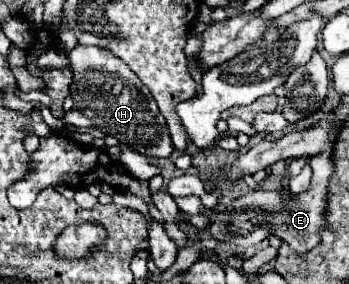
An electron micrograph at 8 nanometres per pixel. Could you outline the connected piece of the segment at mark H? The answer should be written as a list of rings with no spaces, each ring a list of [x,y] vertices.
[[[75,46],[69,52],[69,66],[73,66],[73,110],[65,114],[65,124],[77,128],[99,128],[105,136],[123,136],[123,146],[137,150],[149,158],[169,158],[173,154],[173,142],[167,122],[157,108],[149,88],[113,54],[97,50],[97,46]]]

